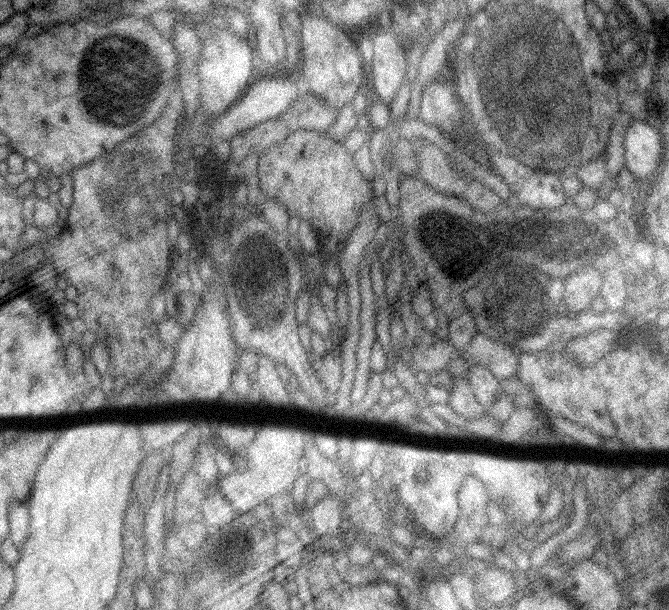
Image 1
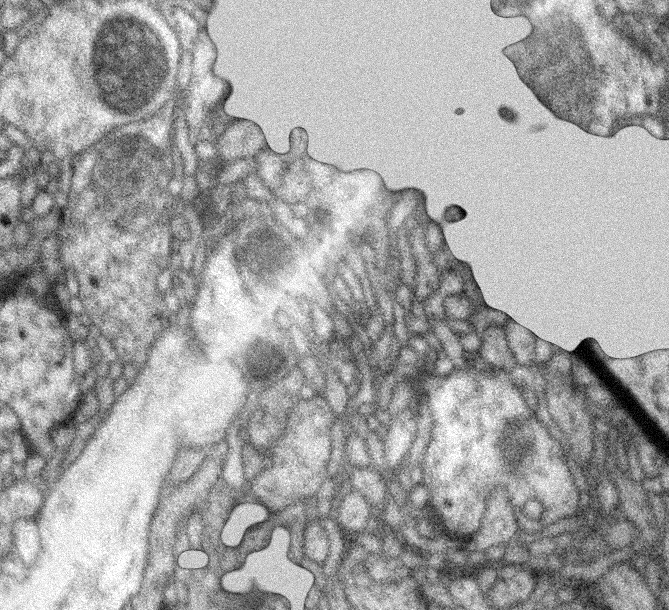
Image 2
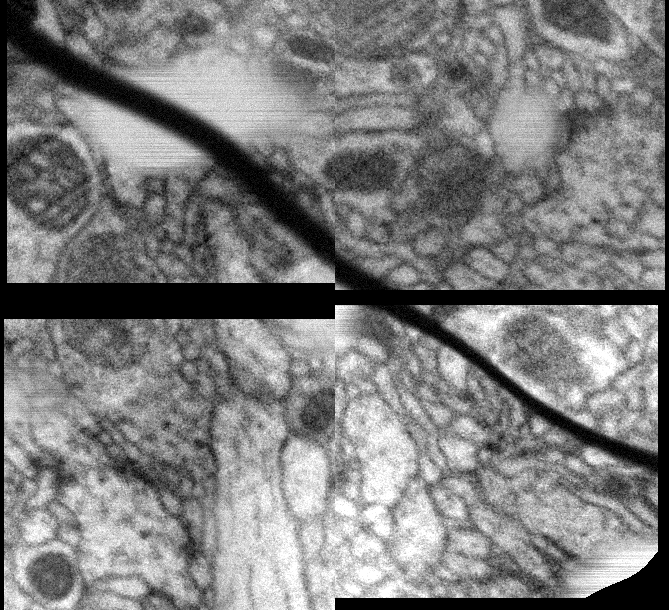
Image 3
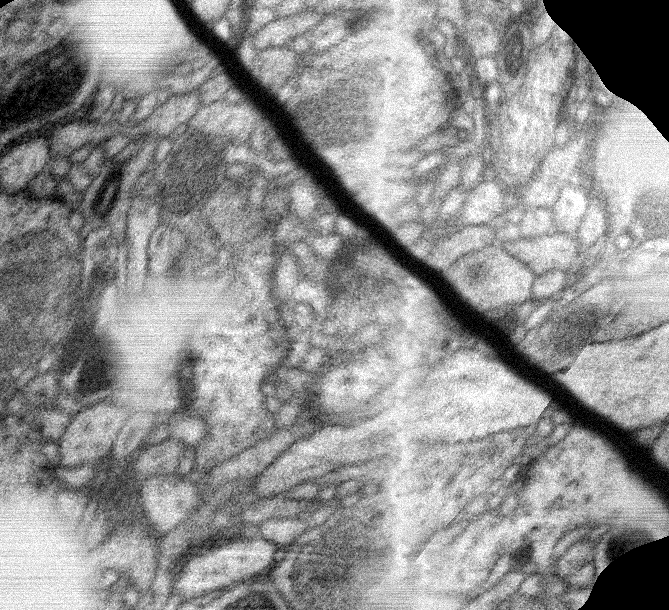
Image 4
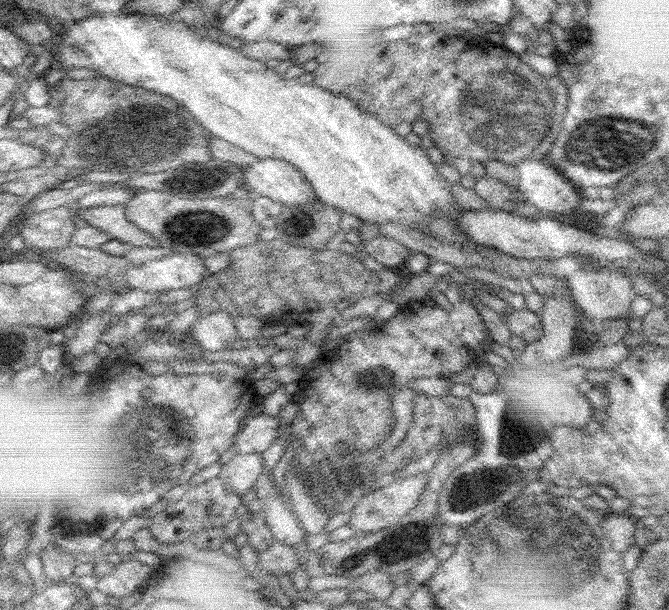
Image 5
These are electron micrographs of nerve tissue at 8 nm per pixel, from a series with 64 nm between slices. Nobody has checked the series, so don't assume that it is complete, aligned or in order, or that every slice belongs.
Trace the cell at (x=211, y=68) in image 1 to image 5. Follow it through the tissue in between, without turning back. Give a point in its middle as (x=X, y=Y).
(x=537, y=180)

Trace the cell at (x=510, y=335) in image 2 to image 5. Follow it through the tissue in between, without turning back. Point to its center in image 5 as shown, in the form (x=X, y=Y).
(x=239, y=473)

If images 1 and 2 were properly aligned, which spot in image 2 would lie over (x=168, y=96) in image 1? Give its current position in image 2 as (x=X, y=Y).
(x=167, y=83)

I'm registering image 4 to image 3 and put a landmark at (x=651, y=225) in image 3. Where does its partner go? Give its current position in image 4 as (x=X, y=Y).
(x=218, y=1)

